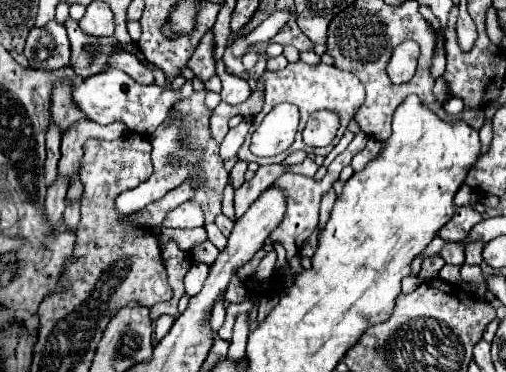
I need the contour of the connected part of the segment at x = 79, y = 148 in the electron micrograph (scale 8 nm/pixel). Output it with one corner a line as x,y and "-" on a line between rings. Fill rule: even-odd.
79,120
71,124
63,132
61,142
61,160
59,160
59,174
71,178
79,170
79,162
83,156
83,142
89,138
101,138
101,140
115,140
117,136
123,136
127,132
125,124
113,122
107,126
101,126
91,120

